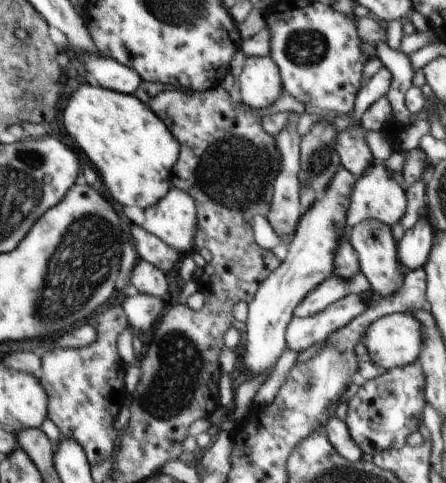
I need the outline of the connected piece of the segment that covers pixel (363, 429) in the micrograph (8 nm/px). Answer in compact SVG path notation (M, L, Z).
M415 361L405 367L395 367L381 371L375 379L366 381L359 391L348 401L345 422L357 447L367 455L378 454L386 449L401 449L407 438L419 432L423 424L423 411L426 405L425 383L421 363Z

